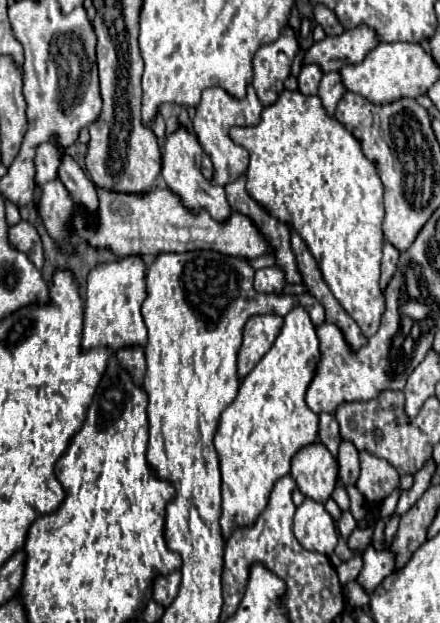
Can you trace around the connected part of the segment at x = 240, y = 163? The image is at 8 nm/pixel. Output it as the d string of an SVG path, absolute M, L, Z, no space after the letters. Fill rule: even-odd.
M253 85L247 87L247 97L245 99L235 99L233 95L229 95L221 87L209 87L209 89L203 91L203 97L197 105L197 113L193 117L193 129L195 129L195 135L197 135L203 151L213 161L213 167L215 167L213 183L227 185L227 183L235 181L241 173L247 171L247 165L249 165L249 161L245 161L247 149L241 147L241 145L235 145L231 141L229 127L233 127L233 125L257 125L261 121L261 111L263 111L263 105L257 99L257 93L255 93Z

